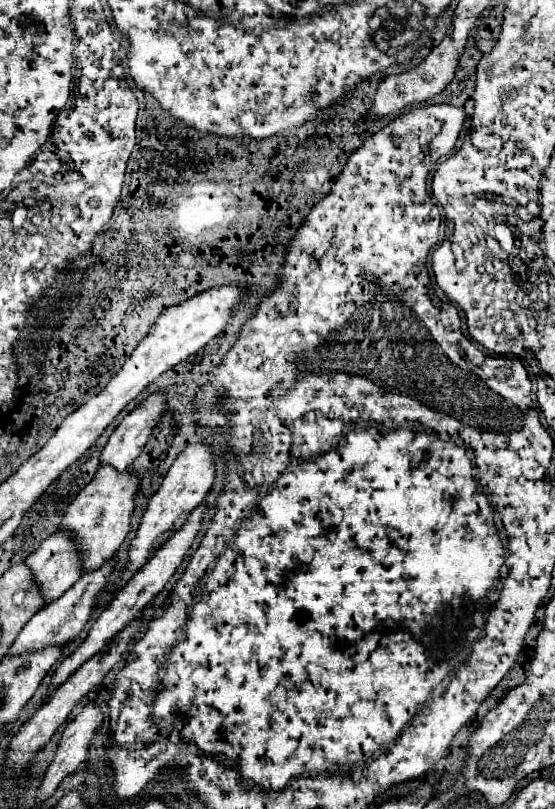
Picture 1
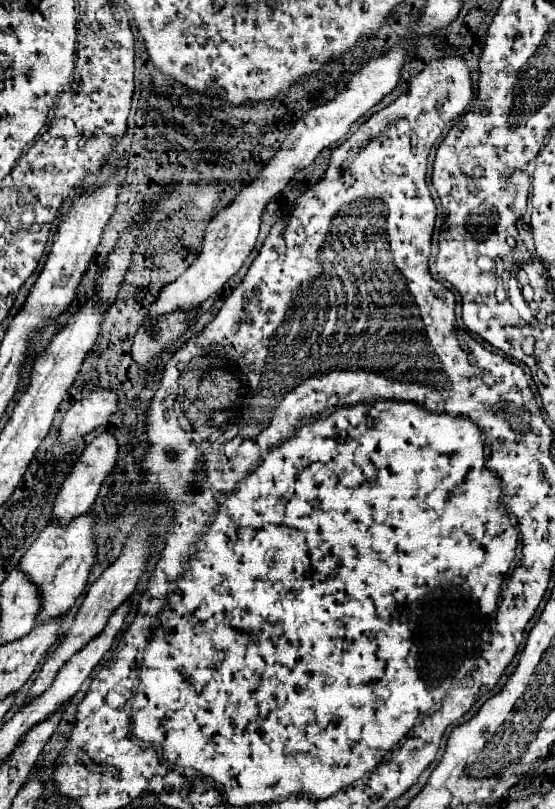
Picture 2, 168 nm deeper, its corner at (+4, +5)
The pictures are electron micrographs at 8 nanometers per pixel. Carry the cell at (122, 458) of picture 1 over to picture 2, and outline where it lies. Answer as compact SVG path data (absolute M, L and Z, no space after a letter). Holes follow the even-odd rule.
M101 433L97 435L87 447L85 451L81 453L81 457L77 459L77 463L73 465L71 473L67 475L57 499L55 499L55 509L51 513L51 517L59 517L59 521L65 521L69 523L73 517L77 515L83 515L91 509L103 481L107 479L107 475L113 471L113 467L117 465L117 459L119 459L119 443L115 441L113 433Z

